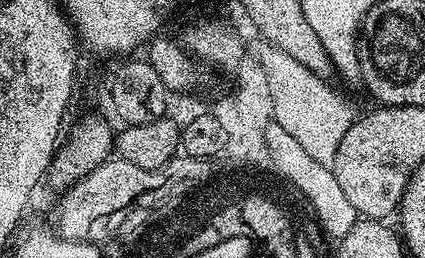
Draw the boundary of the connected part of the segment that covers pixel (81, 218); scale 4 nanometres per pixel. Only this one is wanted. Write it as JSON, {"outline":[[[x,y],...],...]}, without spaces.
{"outline":[[[119,156],[98,164],[82,180],[78,180],[69,186],[64,198],[60,202],[60,211],[56,214],[56,226],[54,230],[57,235],[73,242],[79,240],[80,234],[88,234],[88,218],[96,218],[96,214],[106,214],[111,207],[120,210],[124,202],[132,202],[136,198],[134,192],[144,194],[144,190],[164,190],[164,186],[172,186],[176,178],[182,178],[180,170],[184,170],[182,164],[188,164],[187,156],[177,156],[164,165],[160,170],[143,170],[138,164],[130,164]]]}

